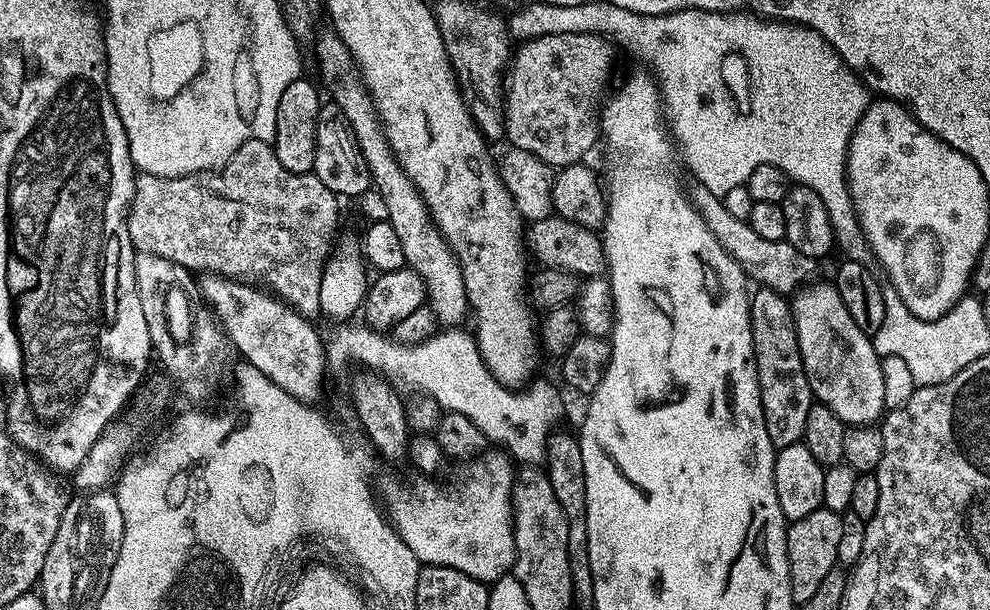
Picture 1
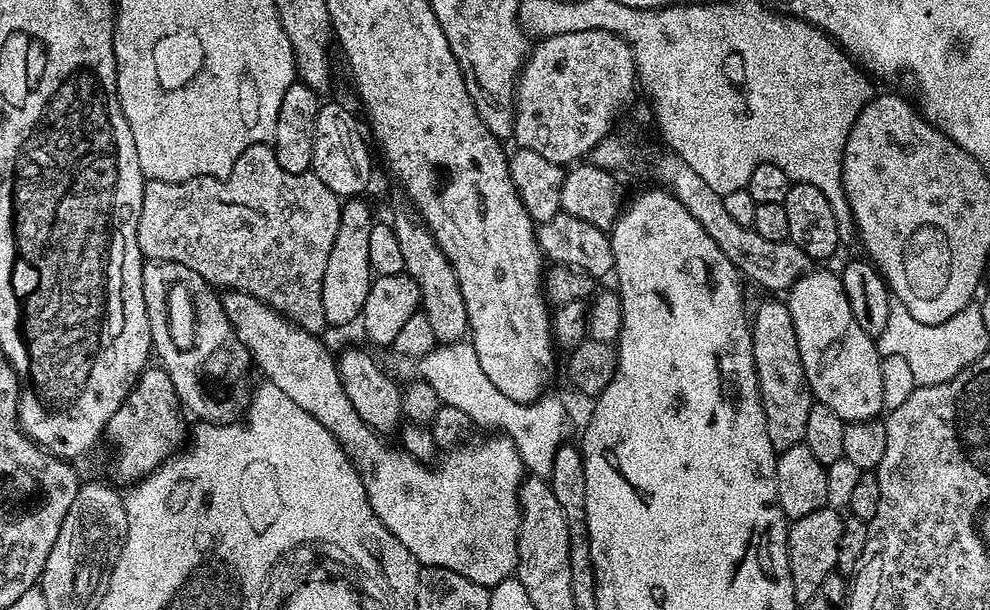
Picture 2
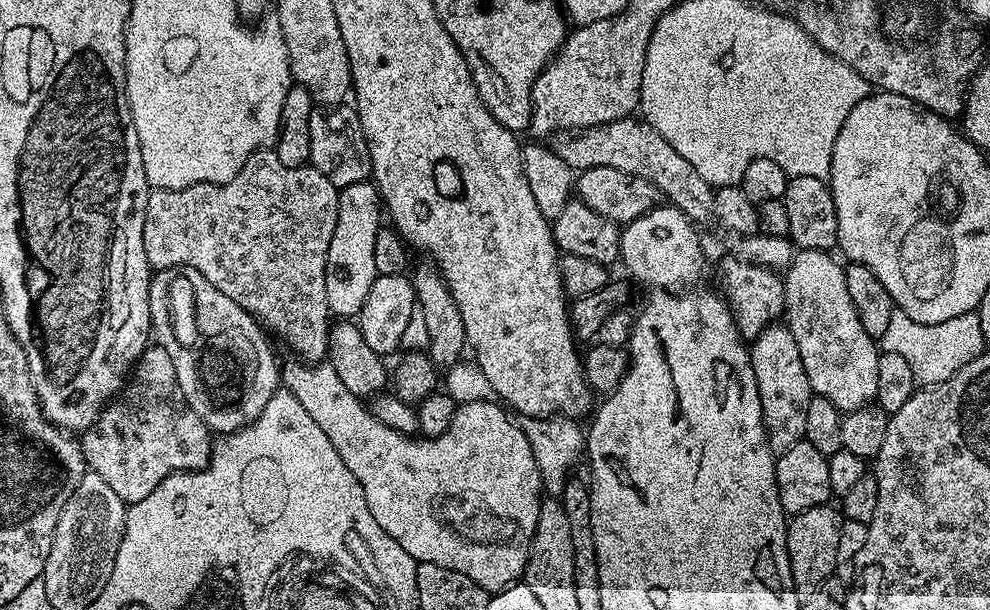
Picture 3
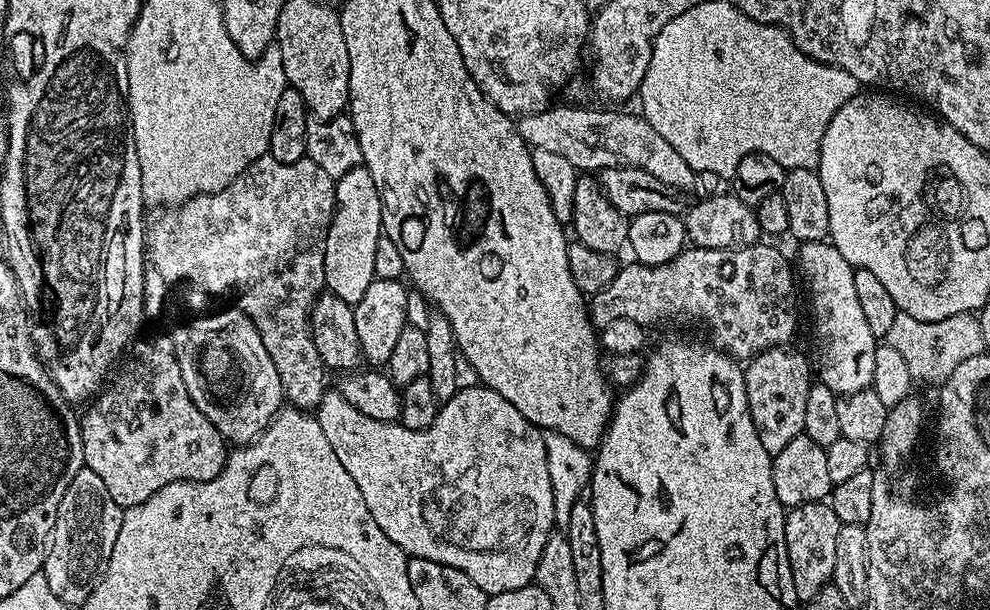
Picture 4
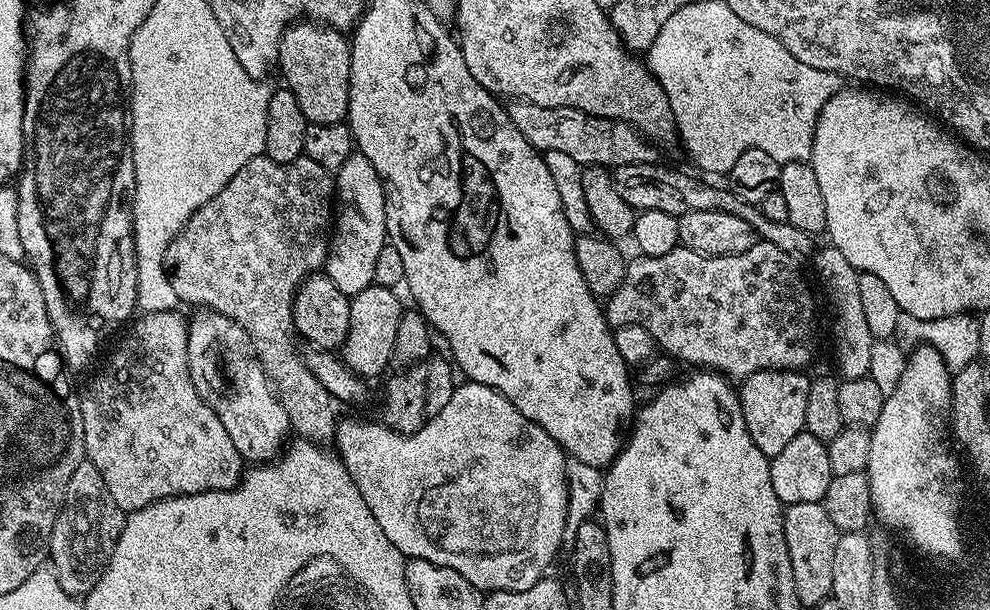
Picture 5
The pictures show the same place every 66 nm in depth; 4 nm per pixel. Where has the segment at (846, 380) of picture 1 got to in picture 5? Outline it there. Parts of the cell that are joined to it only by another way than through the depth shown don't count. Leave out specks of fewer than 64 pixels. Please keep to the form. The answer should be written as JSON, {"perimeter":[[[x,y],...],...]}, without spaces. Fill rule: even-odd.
{"perimeter":[[[831,246],[817,247],[811,257],[812,264],[816,267],[816,276],[836,311],[836,321],[832,324],[832,336],[836,339],[836,364],[840,367],[840,376],[845,380],[867,376],[870,370],[870,350],[873,338],[866,327],[866,317],[862,314],[862,302],[858,298],[858,278],[860,273],[846,257],[842,250]],[[816,256],[816,257],[815,257]]]}

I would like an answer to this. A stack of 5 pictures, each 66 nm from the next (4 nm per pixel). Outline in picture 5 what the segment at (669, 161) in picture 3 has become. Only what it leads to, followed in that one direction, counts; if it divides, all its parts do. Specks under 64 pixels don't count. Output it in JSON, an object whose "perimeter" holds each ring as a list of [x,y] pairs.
{"perimeter":[[[513,99],[507,109],[522,138],[526,138],[526,142],[533,144],[541,153],[562,150],[581,166],[599,166],[609,170],[622,164],[657,163],[657,149],[648,137],[640,135],[637,128],[620,120],[591,116],[577,108],[547,108],[517,99]]]}

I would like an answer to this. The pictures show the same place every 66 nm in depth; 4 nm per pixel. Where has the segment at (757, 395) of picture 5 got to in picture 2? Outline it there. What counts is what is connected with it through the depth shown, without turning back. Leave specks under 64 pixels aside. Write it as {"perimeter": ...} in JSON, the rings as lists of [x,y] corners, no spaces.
{"perimeter":[[[768,298],[756,308],[756,317],[750,320],[752,329],[752,353],[756,377],[760,383],[760,401],[766,418],[766,434],[770,434],[772,449],[778,454],[790,446],[801,443],[806,434],[806,418],[814,403],[808,389],[806,374],[802,370],[802,358],[798,350],[797,332],[787,303],[780,298]]]}

